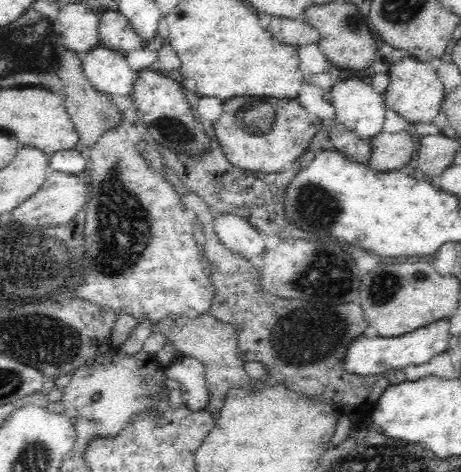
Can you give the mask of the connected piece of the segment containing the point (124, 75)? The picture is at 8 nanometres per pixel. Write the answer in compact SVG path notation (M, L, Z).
M97 45L82 59L82 70L92 88L111 97L132 95L134 81L126 55L107 46Z

